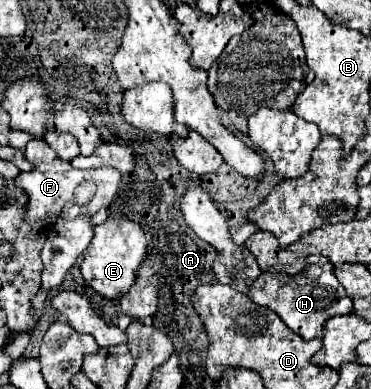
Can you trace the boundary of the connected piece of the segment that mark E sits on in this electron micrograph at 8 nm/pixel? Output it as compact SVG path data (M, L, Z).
M108 218L104 224L94 228L94 238L90 248L80 262L82 276L88 286L92 286L102 298L116 300L130 290L136 280L136 272L146 256L146 236L144 230L126 218Z

